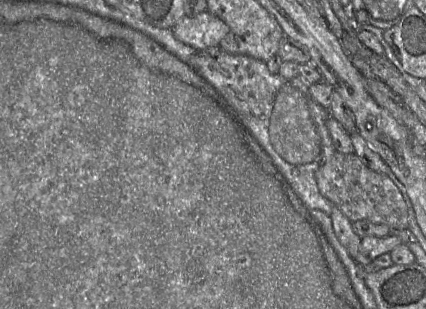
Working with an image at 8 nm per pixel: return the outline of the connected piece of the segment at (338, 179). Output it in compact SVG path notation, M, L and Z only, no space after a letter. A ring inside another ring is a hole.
M335 153L322 164L315 174L320 193L330 200L351 222L368 220L373 223L388 225L391 229L408 229L409 206L401 191L389 176L369 169L355 154Z

